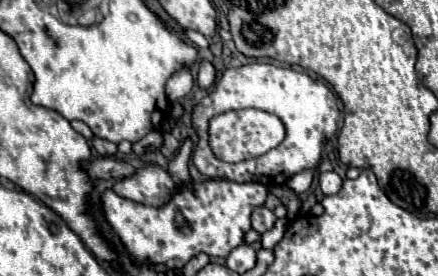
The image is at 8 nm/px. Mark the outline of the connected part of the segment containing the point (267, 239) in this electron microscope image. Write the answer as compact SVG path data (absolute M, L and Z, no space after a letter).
M277 220L275 226L263 234L263 238L261 238L263 248L273 248L277 242L281 242L281 238L285 234L285 228L287 228L287 220Z

